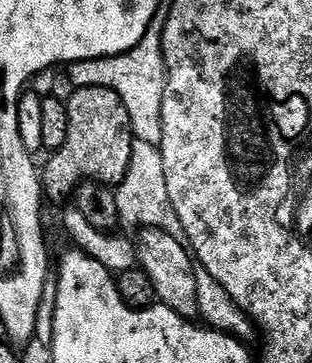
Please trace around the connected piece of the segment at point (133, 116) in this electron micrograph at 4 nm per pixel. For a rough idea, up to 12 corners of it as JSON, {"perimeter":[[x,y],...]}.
{"perimeter":[[150,41],[69,66],[110,88],[139,141],[161,146],[166,61]]}

